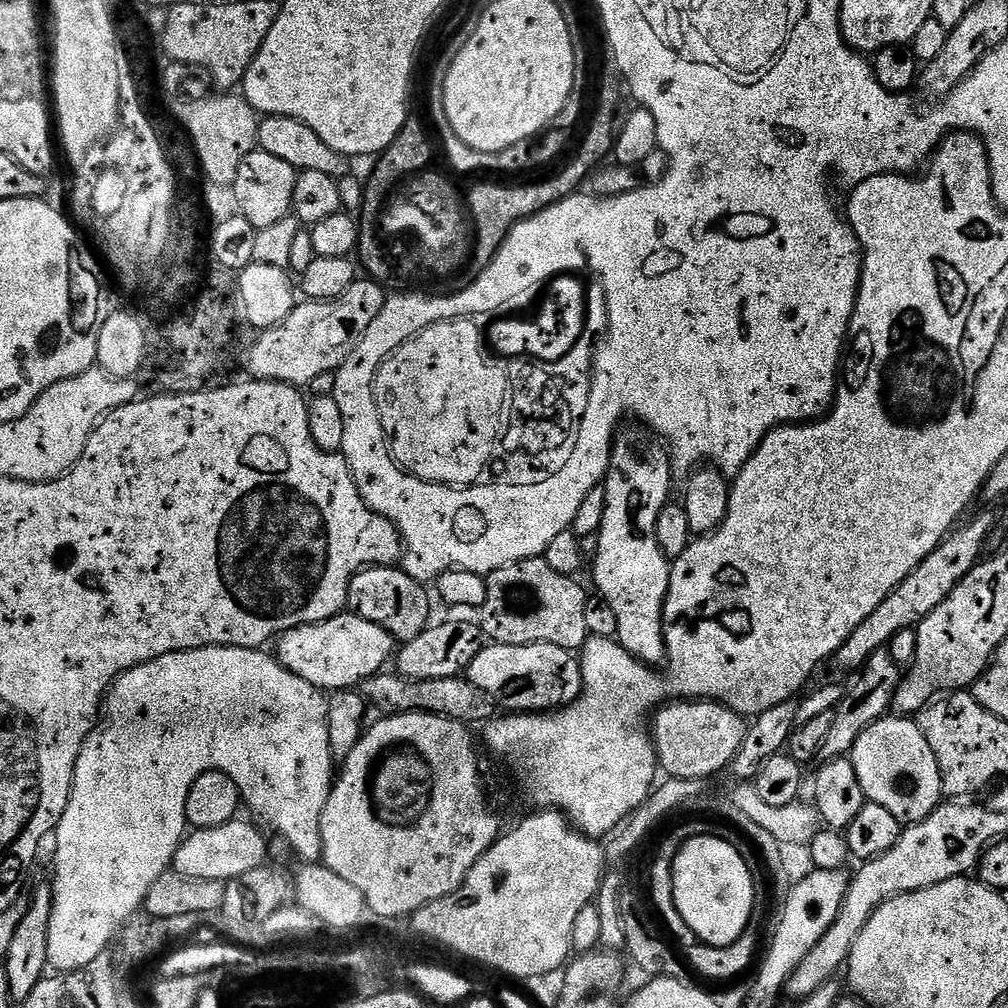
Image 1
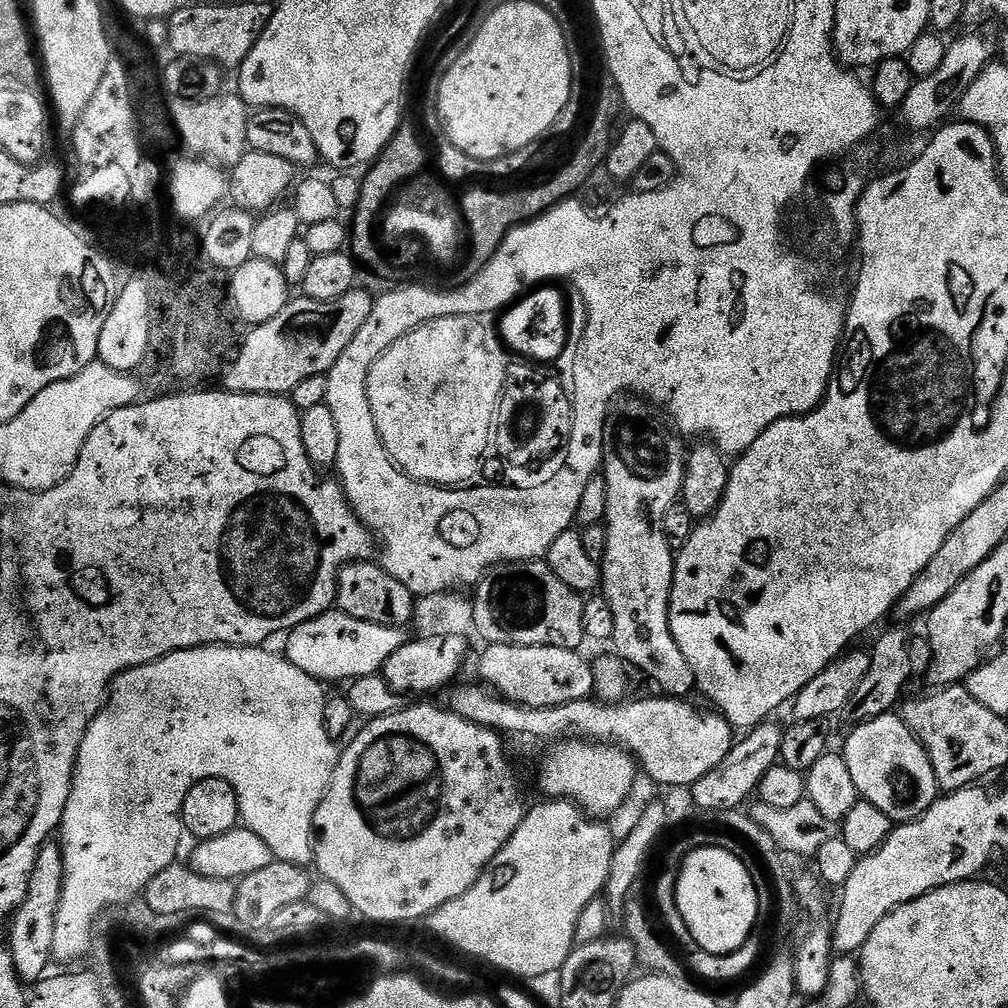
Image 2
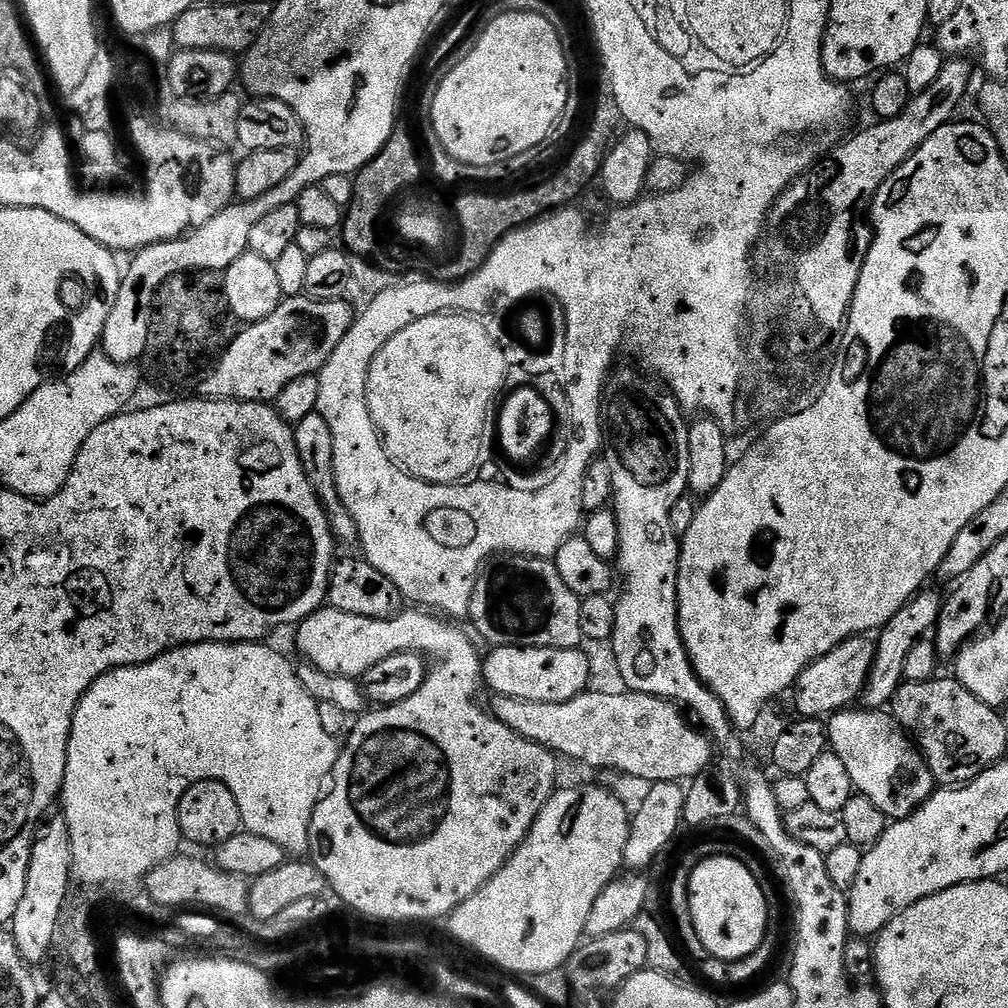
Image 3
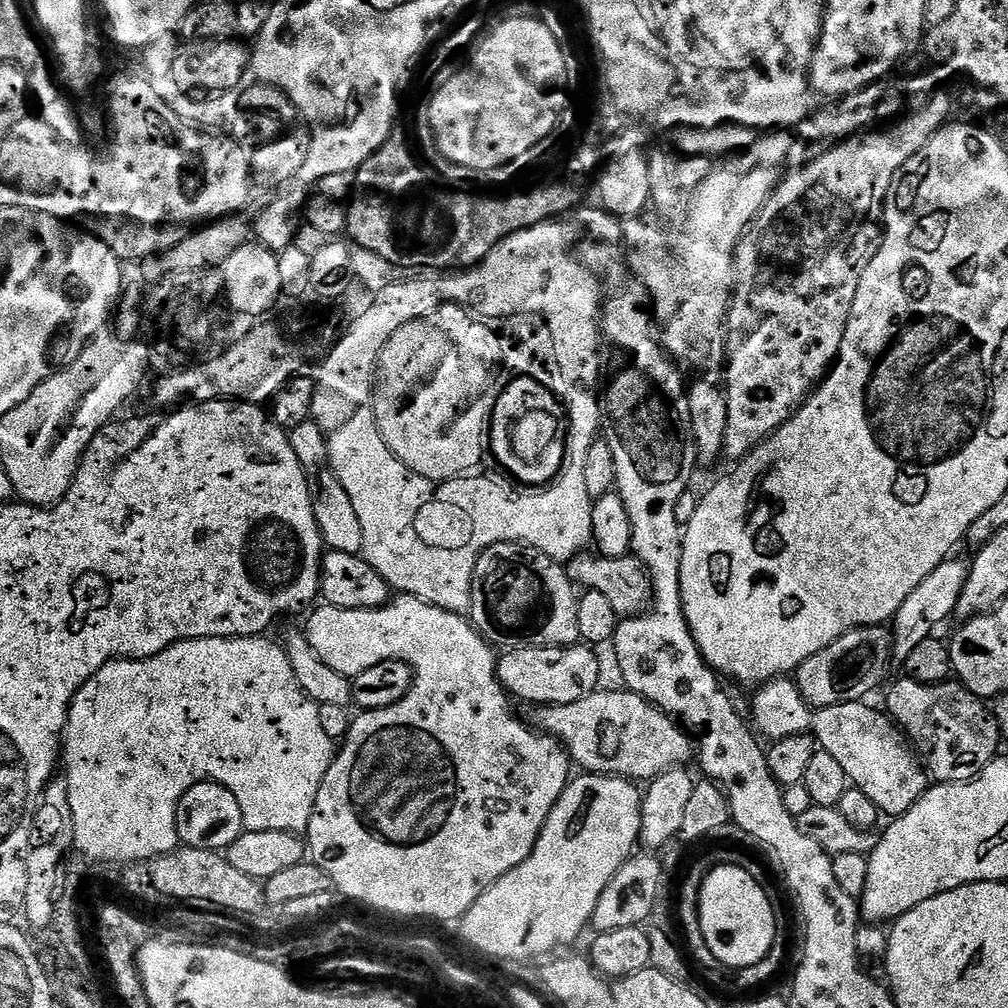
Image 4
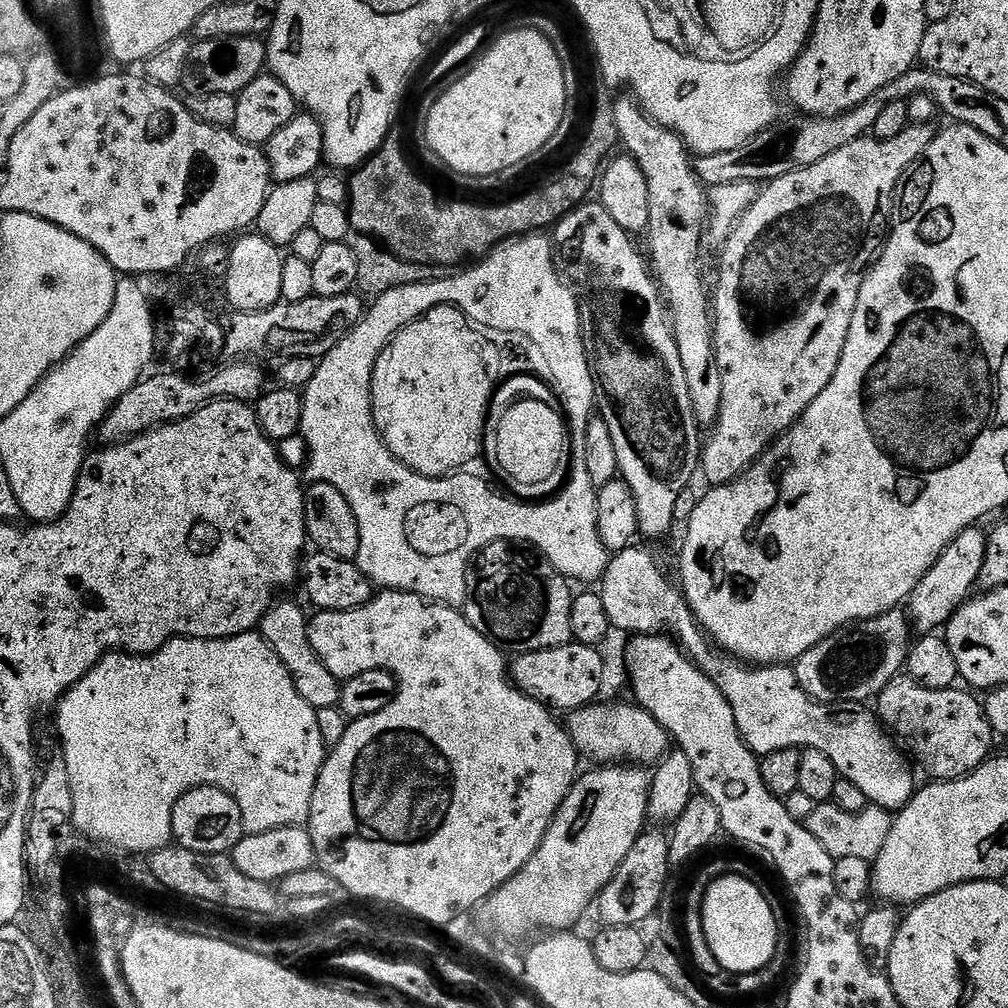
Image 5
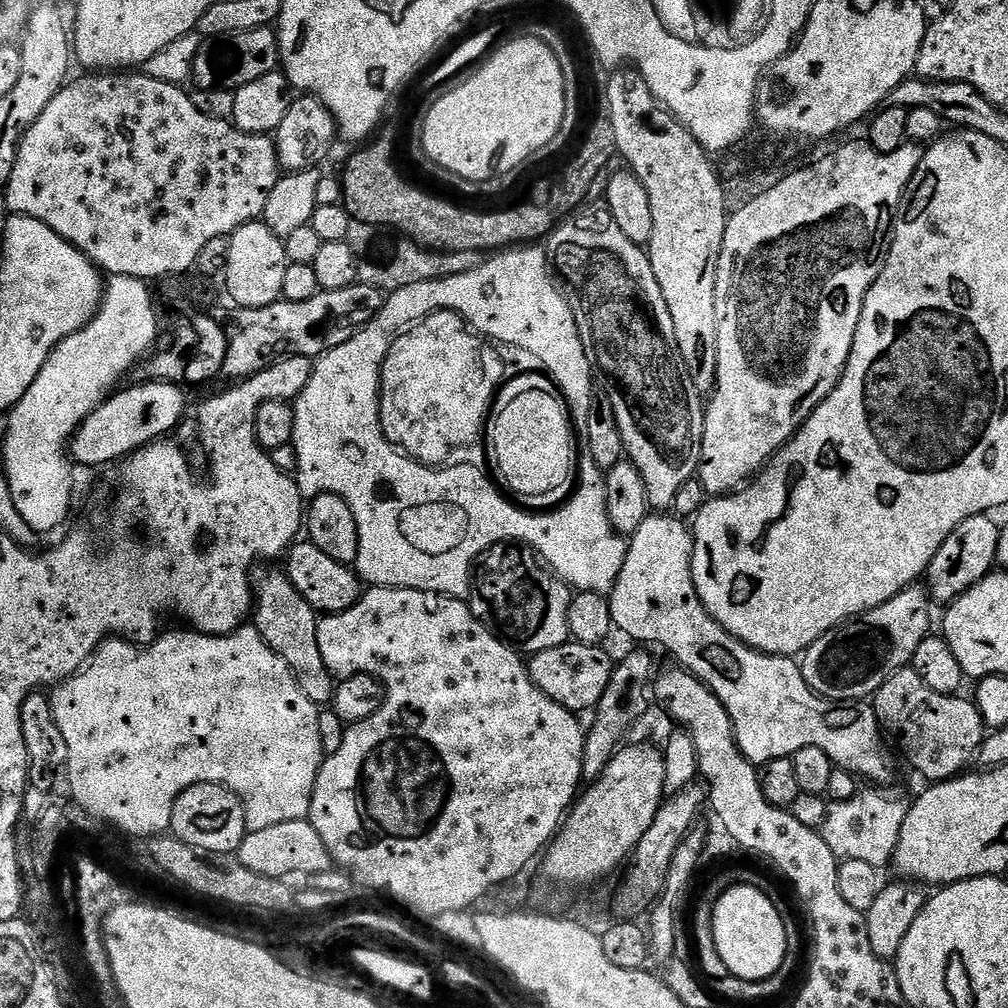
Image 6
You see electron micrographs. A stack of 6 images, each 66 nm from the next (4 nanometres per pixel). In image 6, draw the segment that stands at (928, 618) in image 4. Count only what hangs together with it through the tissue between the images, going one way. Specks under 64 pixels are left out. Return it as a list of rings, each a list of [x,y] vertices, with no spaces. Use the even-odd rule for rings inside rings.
[[[991,515],[966,518],[954,530],[950,530],[950,538],[942,542],[938,554],[934,554],[934,562],[930,562],[926,573],[926,587],[931,599],[937,605],[947,606],[957,600],[970,586],[974,586],[988,573],[997,567],[996,554],[998,552],[998,538],[1001,525],[992,521]]]

